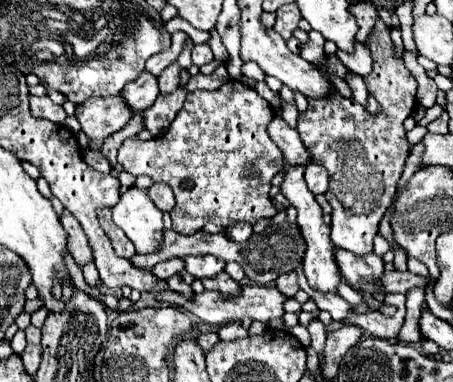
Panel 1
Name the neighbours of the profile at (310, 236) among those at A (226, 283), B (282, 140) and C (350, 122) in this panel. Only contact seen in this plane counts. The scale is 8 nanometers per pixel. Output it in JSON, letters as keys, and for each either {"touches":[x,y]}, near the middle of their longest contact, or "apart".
{"A":"apart","B":{"touches":[294,164]},"C":{"touches":[330,236]}}

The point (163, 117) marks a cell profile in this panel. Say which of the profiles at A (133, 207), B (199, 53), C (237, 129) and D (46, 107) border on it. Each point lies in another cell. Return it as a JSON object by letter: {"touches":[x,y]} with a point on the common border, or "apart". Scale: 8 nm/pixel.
{"A":"apart","B":"apart","C":{"touches":[173,119]},"D":"apart"}

